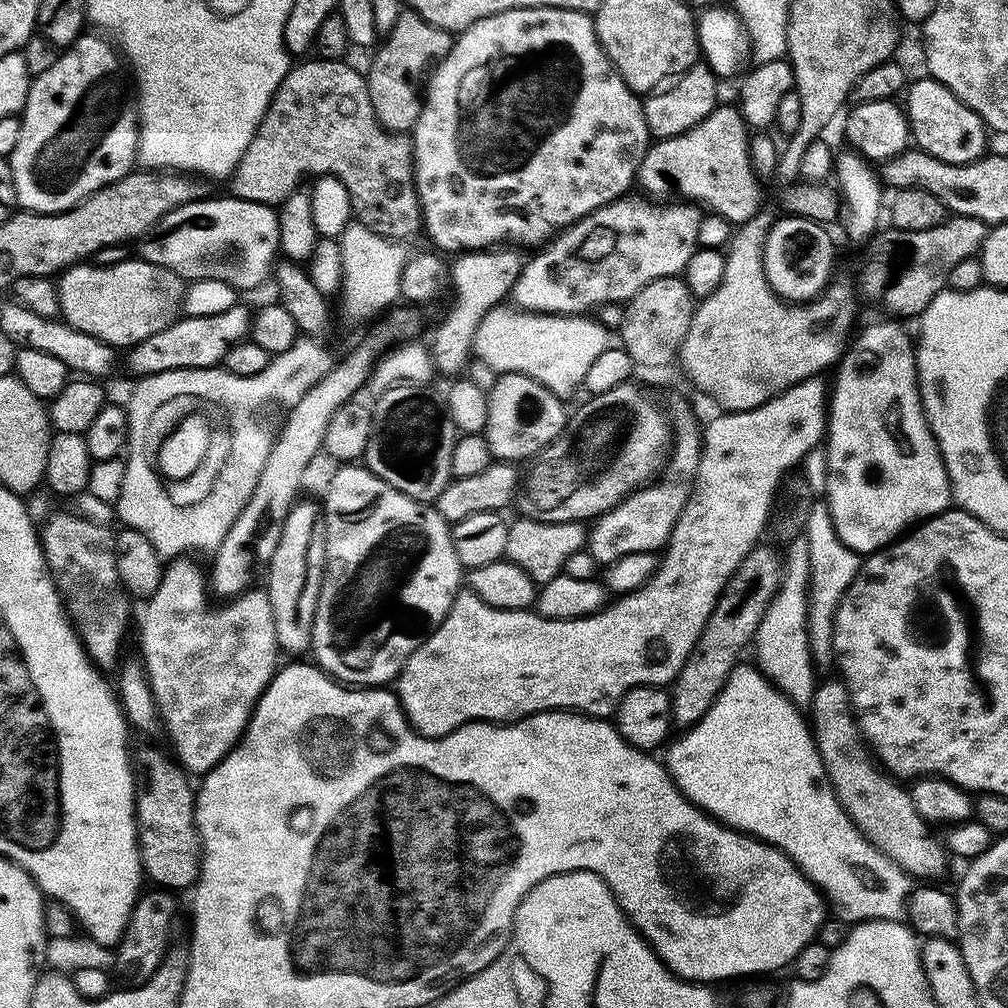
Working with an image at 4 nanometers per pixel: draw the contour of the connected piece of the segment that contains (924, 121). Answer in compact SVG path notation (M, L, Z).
M931 78L913 79L907 85L906 115L908 131L915 147L942 162L971 164L985 155L989 129L984 119L970 106L963 104L942 82Z

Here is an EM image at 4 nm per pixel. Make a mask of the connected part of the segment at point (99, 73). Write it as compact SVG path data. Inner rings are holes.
M79 36L71 48L57 55L54 66L50 66L46 74L38 74L33 79L28 91L28 105L22 113L22 134L10 157L16 202L21 209L65 212L90 194L102 190L102 186L118 182L118 178L133 171L137 163L136 147L140 137L138 89L113 41L100 36Z

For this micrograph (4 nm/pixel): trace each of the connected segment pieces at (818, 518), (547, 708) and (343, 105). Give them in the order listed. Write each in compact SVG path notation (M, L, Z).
M819 498L813 501L810 514L807 515L807 526L804 531L810 551L809 592L808 592L808 641L811 644L813 663L820 668L833 661L833 618L837 606L849 588L860 568L861 559L852 552L836 534L828 503Z
M811 376L794 386L790 386L784 392L778 393L774 398L767 400L762 406L754 410L745 412L724 412L716 416L708 425L702 428L702 443L700 445L700 461L696 471L696 481L692 483L692 492L688 495L686 506L670 534L666 547L659 557L656 572L647 580L642 587L633 592L626 592L615 597L613 602L605 603L604 607L598 612L592 612L589 616L579 616L573 620L548 620L546 617L537 614L532 610L515 612L514 610L498 610L494 606L486 606L478 594L467 590L456 593L454 602L442 618L442 622L431 632L427 638L410 654L408 661L404 663L398 677L398 695L400 706L404 710L404 715L408 717L409 724L420 733L421 736L448 736L455 728L460 728L463 724L473 722L511 722L521 720L524 716L532 716L536 712L554 712L557 710L567 710L570 712L582 712L585 716L595 716L597 718L608 718L615 713L620 704L621 698L627 694L631 688L642 688L645 686L668 686L676 679L676 675L682 670L688 655L694 650L698 638L702 634L702 626L706 626L706 618L714 610L726 582L738 570L742 558L750 554L750 550L755 548L760 536L766 532L766 525L770 520L772 511L772 501L776 498L776 493L785 479L784 476L792 467L799 465L807 456L808 452L817 447L825 439L828 426L828 405L830 403L830 388L827 383L823 384L820 376Z
M312 58L293 63L282 78L250 146L246 146L244 157L232 172L231 195L240 200L279 206L291 192L301 187L300 179L303 176L333 176L342 182L342 186L346 186L346 194L350 194L352 215L359 223L365 224L374 234L382 234L387 240L408 242L422 228L411 135L387 132L377 122L374 106L370 102L368 81L361 69L359 72L358 69L351 68L347 64L349 61L344 58L308 59Z

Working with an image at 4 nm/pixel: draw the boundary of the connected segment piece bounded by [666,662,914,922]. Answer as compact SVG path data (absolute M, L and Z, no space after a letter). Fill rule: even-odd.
M737 663L732 673L726 678L726 682L722 686L722 690L716 696L716 701L710 706L710 710L706 710L706 714L697 722L691 725L676 741L671 741L672 749L668 752L668 760L666 759L666 767L668 773L672 775L672 781L678 786L678 790L682 790L682 794L691 804L696 804L703 812L713 816L715 820L722 824L734 828L738 832L747 832L750 836L755 836L758 840L765 840L767 844L772 844L775 848L780 848L784 853L793 860L800 868L800 873L804 875L813 886L820 889L825 901L834 911L835 919L846 920L849 922L859 922L861 920L900 920L905 915L906 905L908 903L908 894L912 891L914 884L908 873L903 872L900 867L890 858L886 858L886 854L882 854L882 850L878 850L871 842L863 836L858 830L858 826L846 814L846 810L842 810L842 806L838 802L838 798L834 794L832 784L828 781L828 775L824 769L822 758L816 749L816 743L812 740L812 730L809 721L806 719L805 713L792 703L792 699L784 695L771 680L764 677L764 673L751 663Z

